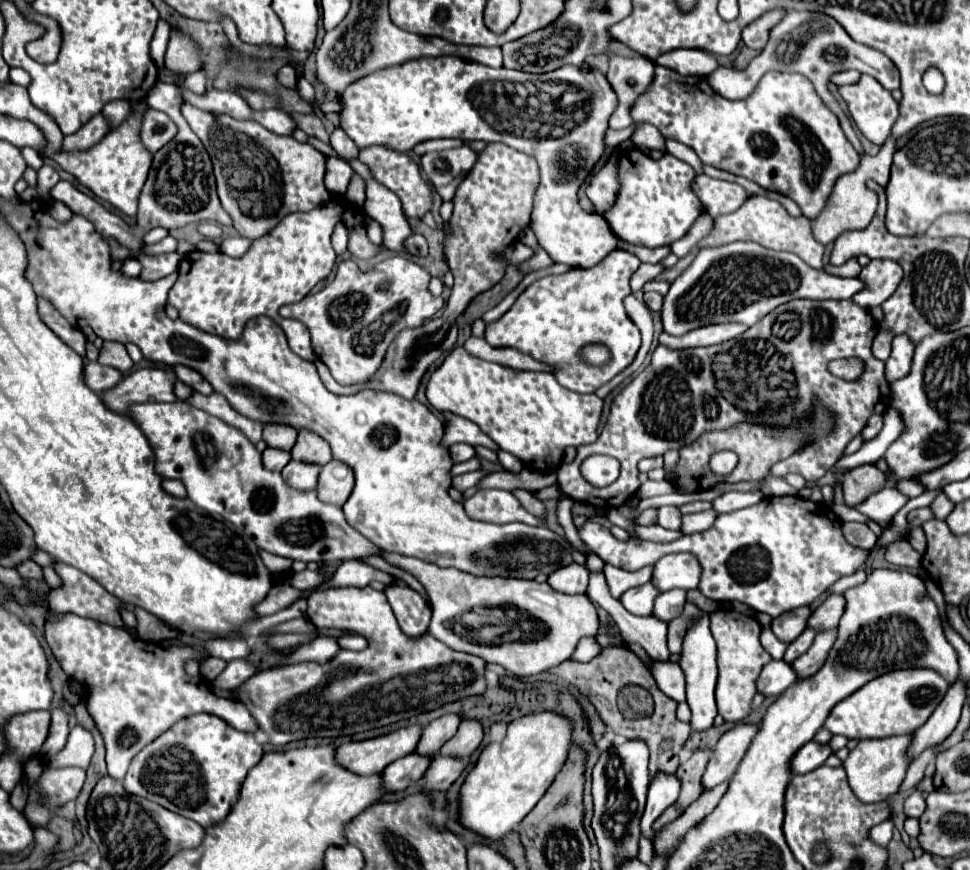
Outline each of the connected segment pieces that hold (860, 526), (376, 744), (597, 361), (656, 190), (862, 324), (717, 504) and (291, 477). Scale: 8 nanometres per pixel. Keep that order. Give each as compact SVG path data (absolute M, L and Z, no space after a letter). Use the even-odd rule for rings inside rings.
M842 523L842 531L848 539L848 543L862 547L862 549L872 549L878 537L868 529L866 523Z
M414 725L376 739L344 743L336 749L336 763L362 777L380 775L388 763L414 753L420 733L422 727Z
M592 343L582 349L582 359L590 367L602 367L610 361L610 351L608 351L608 347L604 347L600 343Z
M640 149L624 151L618 159L620 189L614 205L604 213L612 233L618 239L644 247L670 245L682 239L704 211L702 201L692 189L694 177L694 169L670 153L662 155L660 159L652 159Z
M794 299L776 307L760 323L732 341L682 351L670 351L658 345L650 365L616 395L598 441L578 447L576 459L558 469L558 483L574 501L584 501L598 509L620 507L640 487L636 467L640 459L682 449L704 433L726 431L738 423L770 427L792 425L792 421L804 423L816 407L824 407L832 415L834 427L770 469L774 477L800 473L806 481L818 481L840 459L844 447L866 427L868 419L876 411L884 413L888 407L890 385L884 373L886 363L872 353L874 335L876 323L870 311L852 301ZM848 357L864 359L864 375L858 381L834 379L828 363ZM714 365L722 365L722 381L716 379ZM686 387L690 391L688 403L684 403ZM594 453L610 455L622 465L620 477L602 489L578 477L580 463Z
M734 491L734 493L724 493L724 495L716 497L712 501L712 505L718 513L728 513L728 511L734 511L734 509L756 505L756 503L760 503L760 499L764 499L762 493L736 493Z
M290 461L282 469L282 477L286 479L288 487L292 487L296 491L314 491L316 483L318 483L318 471L320 471L320 467Z

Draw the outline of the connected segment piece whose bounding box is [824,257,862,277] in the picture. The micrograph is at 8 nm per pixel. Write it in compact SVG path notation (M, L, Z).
M854 257L854 259L850 259L846 265L842 265L842 267L834 267L830 263L824 266L824 270L828 271L828 273L838 273L838 275L846 275L846 277L856 277L858 273L860 273L860 263L858 263L858 259Z

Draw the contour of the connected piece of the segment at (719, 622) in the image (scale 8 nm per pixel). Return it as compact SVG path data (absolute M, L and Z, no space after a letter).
M718 609L710 615L712 635L718 645L718 683L716 683L716 705L724 721L738 723L750 713L750 701L756 695L756 679L772 657L760 645L760 623L756 617L738 613L734 609Z

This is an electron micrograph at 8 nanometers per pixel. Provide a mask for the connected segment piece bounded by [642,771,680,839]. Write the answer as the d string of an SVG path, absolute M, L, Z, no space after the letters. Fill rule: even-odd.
M658 771L652 777L646 809L642 815L642 833L644 835L648 835L652 839L652 831L654 831L652 821L678 799L678 791L680 791L680 779L674 773Z

